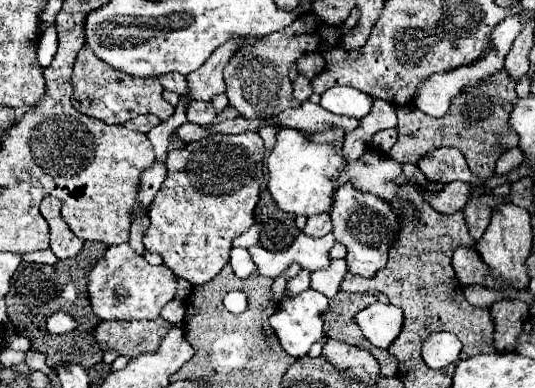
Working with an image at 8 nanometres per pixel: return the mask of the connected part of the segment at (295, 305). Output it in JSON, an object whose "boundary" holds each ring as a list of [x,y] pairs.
{"boundary":[[[315,290],[297,294],[277,306],[277,322],[271,322],[283,350],[293,358],[301,358],[323,336],[321,314],[327,310],[327,296]]]}

